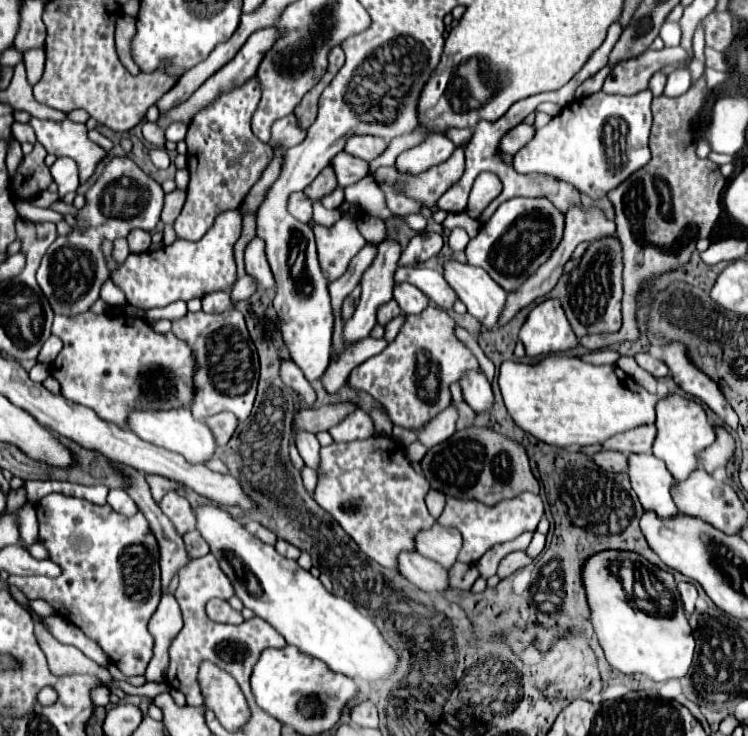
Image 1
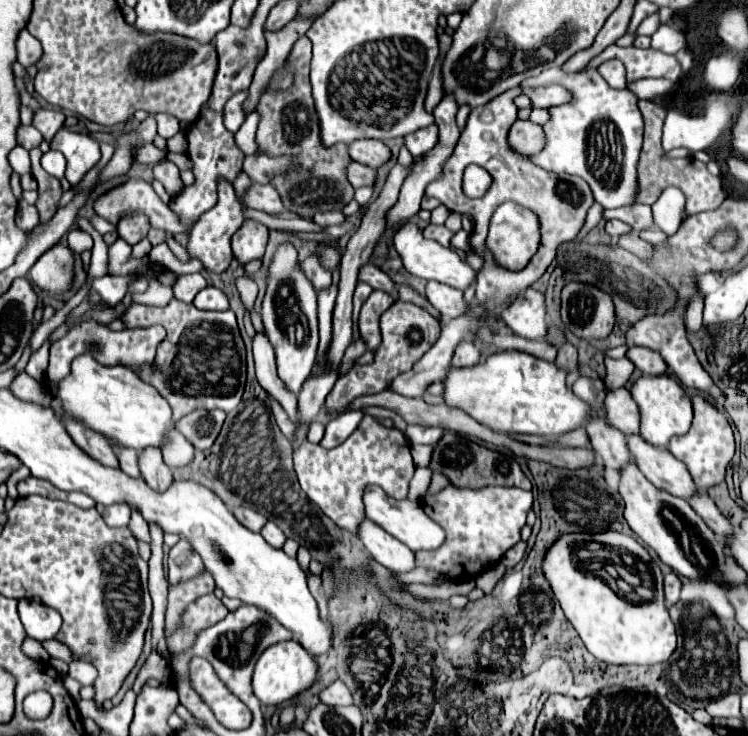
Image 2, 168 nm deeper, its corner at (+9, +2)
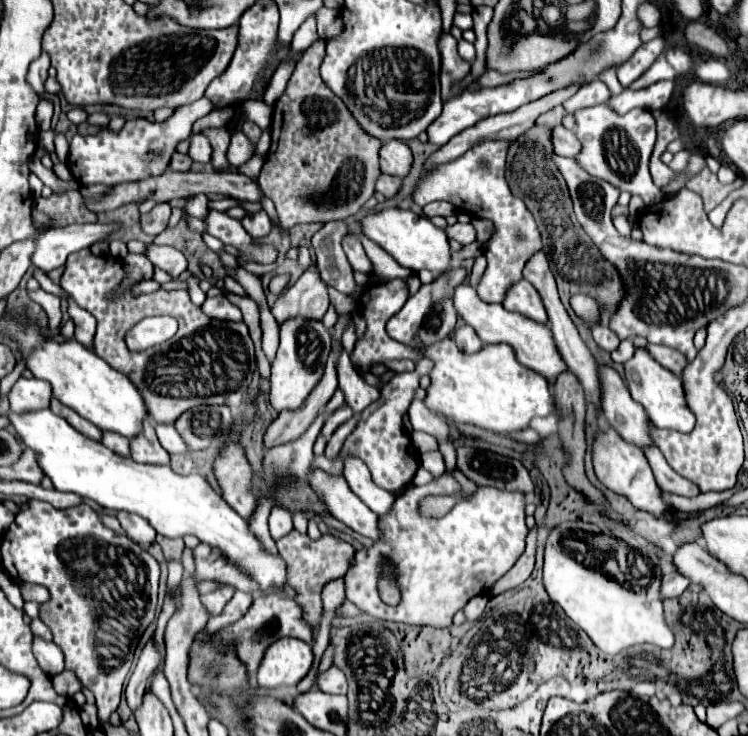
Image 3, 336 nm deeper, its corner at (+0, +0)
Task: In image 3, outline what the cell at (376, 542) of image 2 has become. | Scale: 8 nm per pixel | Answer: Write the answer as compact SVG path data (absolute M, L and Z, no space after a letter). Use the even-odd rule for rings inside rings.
M314 470L314 474L308 476L312 488L320 496L322 502L328 504L330 514L344 522L348 528L358 532L360 536L370 538L372 542L378 542L382 538L378 516L360 502L340 476L324 474L322 470Z

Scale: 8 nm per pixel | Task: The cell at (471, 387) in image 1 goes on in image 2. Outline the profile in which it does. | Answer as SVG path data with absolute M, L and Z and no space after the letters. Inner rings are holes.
M461 340L461 342L457 344L457 348L455 348L455 354L453 354L451 364L453 364L455 368L463 368L463 366L473 366L473 364L477 364L479 360L481 360L481 356L479 356L477 344L475 344L473 340Z

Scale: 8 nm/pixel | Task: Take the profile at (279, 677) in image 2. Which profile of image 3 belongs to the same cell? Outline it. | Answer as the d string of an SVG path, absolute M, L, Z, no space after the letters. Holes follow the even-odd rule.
M282 638L274 642L258 668L258 684L262 688L280 688L298 684L314 666L314 652L312 646L296 640L296 638Z

